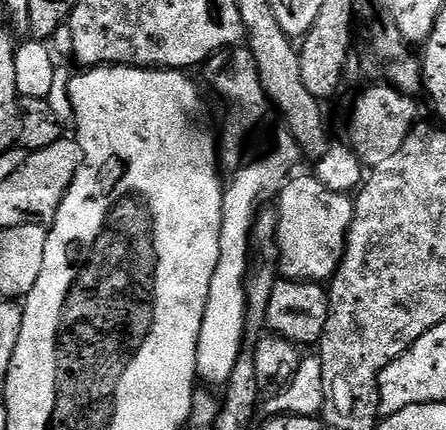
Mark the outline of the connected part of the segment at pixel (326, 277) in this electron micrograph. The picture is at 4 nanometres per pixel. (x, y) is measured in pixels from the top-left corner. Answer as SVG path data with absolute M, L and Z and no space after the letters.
M291 176L277 194L278 211L278 272L287 281L313 281L326 283L333 278L340 267L342 256L346 250L346 236L354 218L354 197L348 193L328 191L317 176Z

